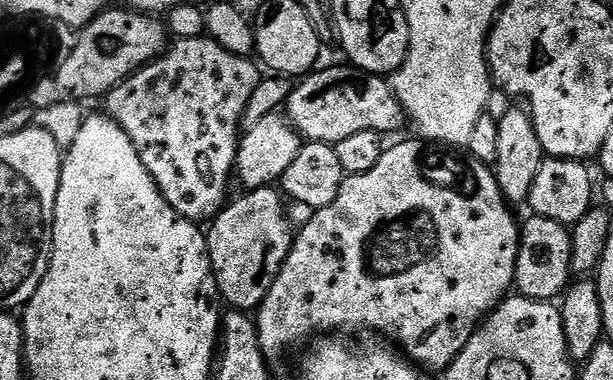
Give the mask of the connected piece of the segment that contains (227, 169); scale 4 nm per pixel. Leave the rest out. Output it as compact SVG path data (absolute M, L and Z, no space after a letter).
M211 37L177 38L163 55L128 76L106 96L107 114L134 141L168 204L182 218L191 219L197 225L203 224L203 219L215 219L229 202L228 182L234 179L236 155L240 151L242 138L241 124L244 123L250 97L262 78L261 68L252 61L251 58L230 53Z

